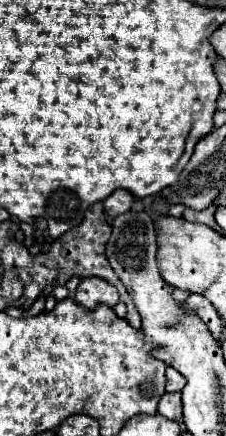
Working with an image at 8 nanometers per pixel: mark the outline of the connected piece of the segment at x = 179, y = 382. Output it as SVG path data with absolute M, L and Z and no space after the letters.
M172 367L166 369L166 377L168 377L166 391L172 393L172 391L182 391L184 389L184 377L178 371L172 371Z

